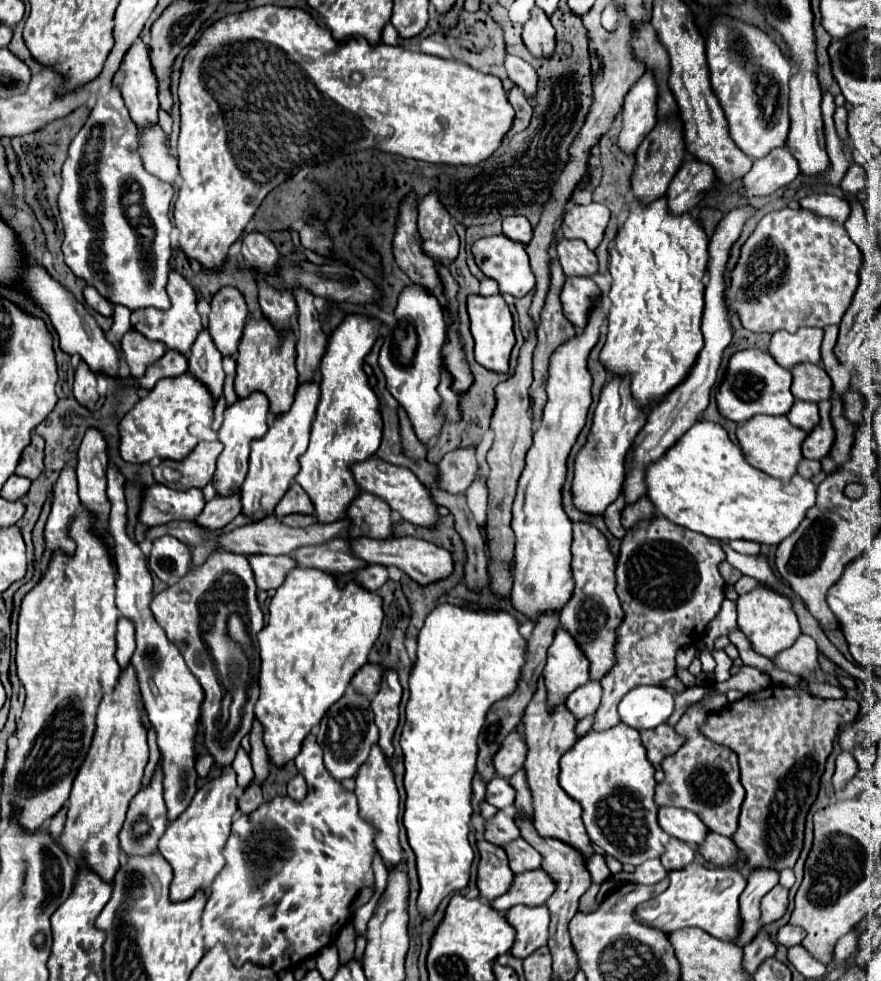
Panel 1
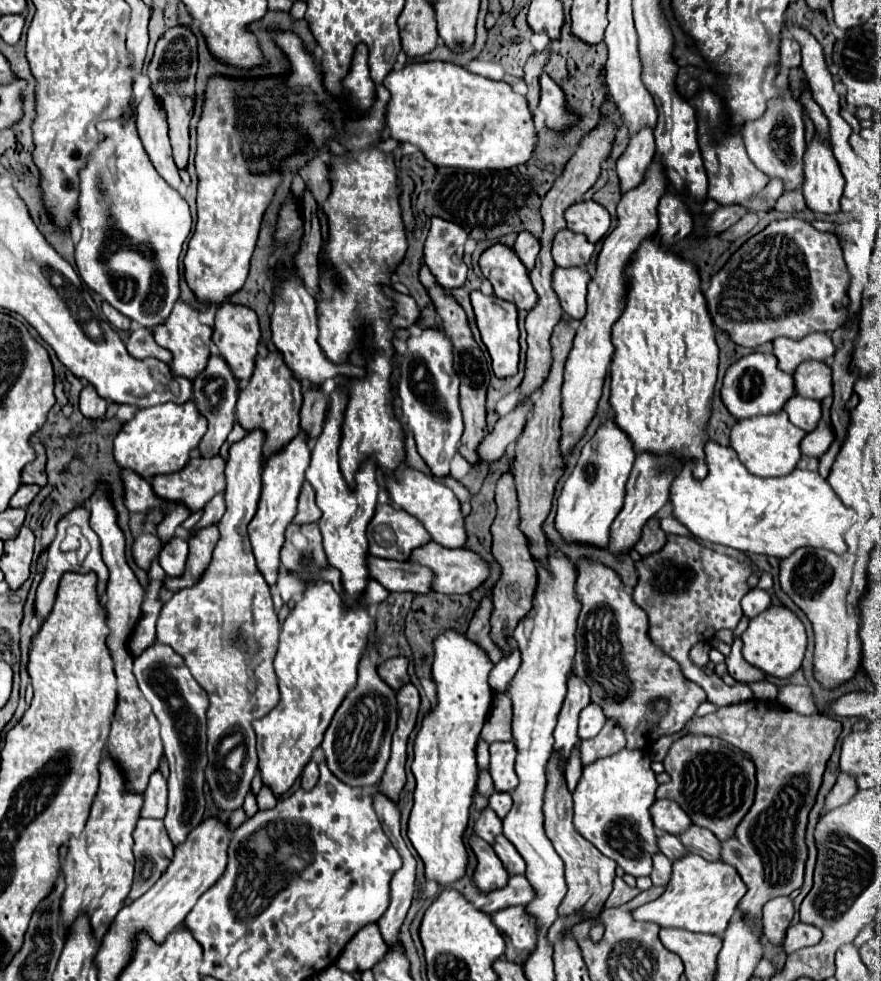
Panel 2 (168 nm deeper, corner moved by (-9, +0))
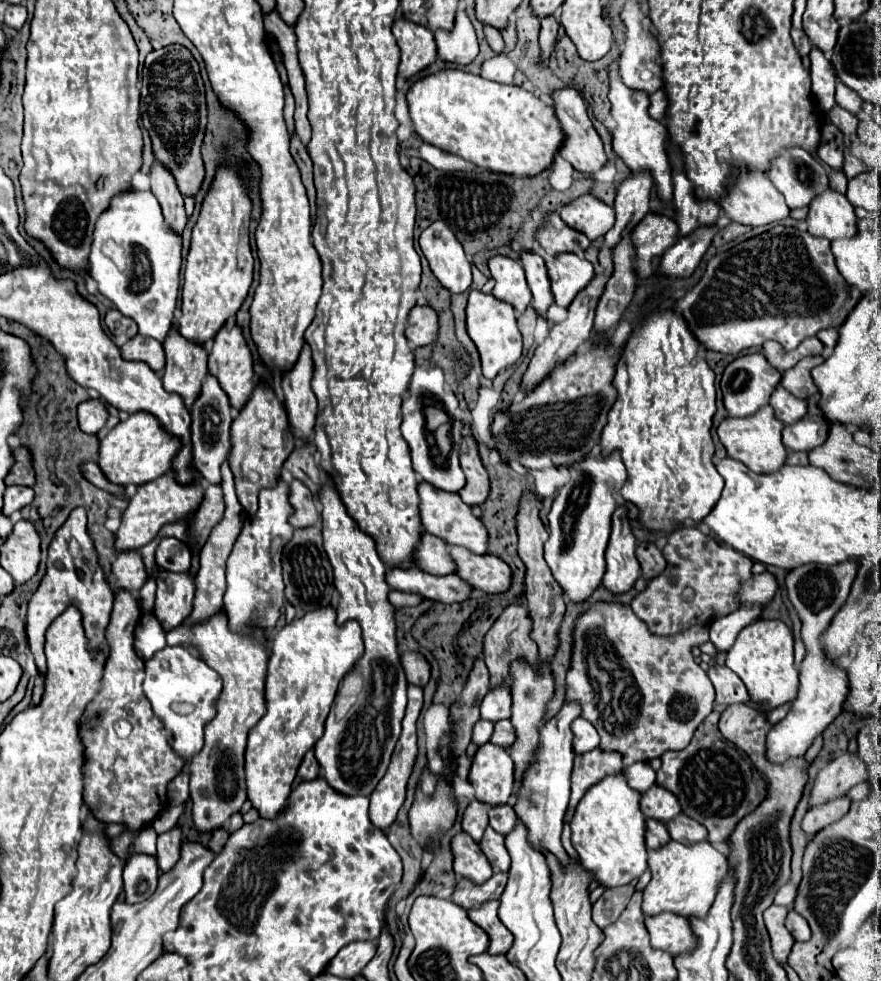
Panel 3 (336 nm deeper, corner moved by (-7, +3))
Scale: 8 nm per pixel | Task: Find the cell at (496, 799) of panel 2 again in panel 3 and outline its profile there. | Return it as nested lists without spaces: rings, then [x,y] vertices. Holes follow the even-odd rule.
[[[509,804],[505,806],[493,806],[489,810],[489,826],[499,832],[501,836],[507,836],[511,834],[511,830],[515,828],[517,824],[517,818],[515,818],[515,812],[511,810]]]

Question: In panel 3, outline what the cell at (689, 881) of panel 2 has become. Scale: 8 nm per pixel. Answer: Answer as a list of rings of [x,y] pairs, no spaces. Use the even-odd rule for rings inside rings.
[[[673,840],[657,850],[649,850],[647,854],[647,870],[651,872],[651,882],[643,890],[643,912],[647,916],[675,912],[683,918],[703,918],[709,912],[717,894],[717,886],[727,872],[727,858],[709,842],[687,846]]]

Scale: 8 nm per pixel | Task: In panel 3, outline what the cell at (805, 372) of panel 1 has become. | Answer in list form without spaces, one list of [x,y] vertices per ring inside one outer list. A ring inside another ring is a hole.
[[[807,356],[807,358],[799,360],[793,368],[783,372],[781,386],[785,390],[789,390],[793,396],[805,400],[807,396],[817,392],[817,386],[815,386],[815,382],[811,378],[811,368],[819,366],[821,362],[823,362],[823,356]]]

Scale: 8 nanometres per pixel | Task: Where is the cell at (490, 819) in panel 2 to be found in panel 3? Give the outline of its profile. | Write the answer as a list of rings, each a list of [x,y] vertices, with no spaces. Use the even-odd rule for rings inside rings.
[[[473,800],[465,812],[463,812],[463,820],[461,820],[461,828],[463,832],[467,832],[475,842],[481,840],[485,828],[489,826],[489,820],[487,820],[487,806]]]

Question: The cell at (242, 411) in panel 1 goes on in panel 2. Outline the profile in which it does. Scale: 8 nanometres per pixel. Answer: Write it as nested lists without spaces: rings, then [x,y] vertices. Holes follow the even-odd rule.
[[[261,429],[247,433],[241,441],[229,447],[229,459],[225,467],[225,515],[219,521],[219,543],[213,551],[213,559],[197,585],[181,589],[163,603],[157,619],[157,641],[173,647],[183,659],[193,677],[209,695],[207,711],[207,783],[211,785],[213,799],[221,811],[235,811],[243,805],[245,793],[251,789],[251,779],[257,771],[257,751],[251,723],[267,715],[279,701],[277,679],[273,673],[273,653],[279,639],[279,621],[273,609],[267,581],[255,565],[251,553],[247,523],[253,519],[259,493],[261,493],[261,469],[263,469],[263,441]],[[247,637],[257,637],[257,655],[247,661],[243,645]],[[229,733],[243,733],[245,759],[243,765],[231,769],[219,765],[219,745]]]

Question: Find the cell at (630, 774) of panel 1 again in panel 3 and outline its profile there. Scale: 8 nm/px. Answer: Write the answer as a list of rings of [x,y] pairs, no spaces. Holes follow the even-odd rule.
[[[625,774],[607,776],[599,784],[595,784],[579,802],[575,816],[571,820],[571,844],[579,854],[581,866],[605,888],[615,888],[629,884],[639,878],[647,870],[647,848],[645,848],[645,818],[639,810],[641,794],[627,786]]]

